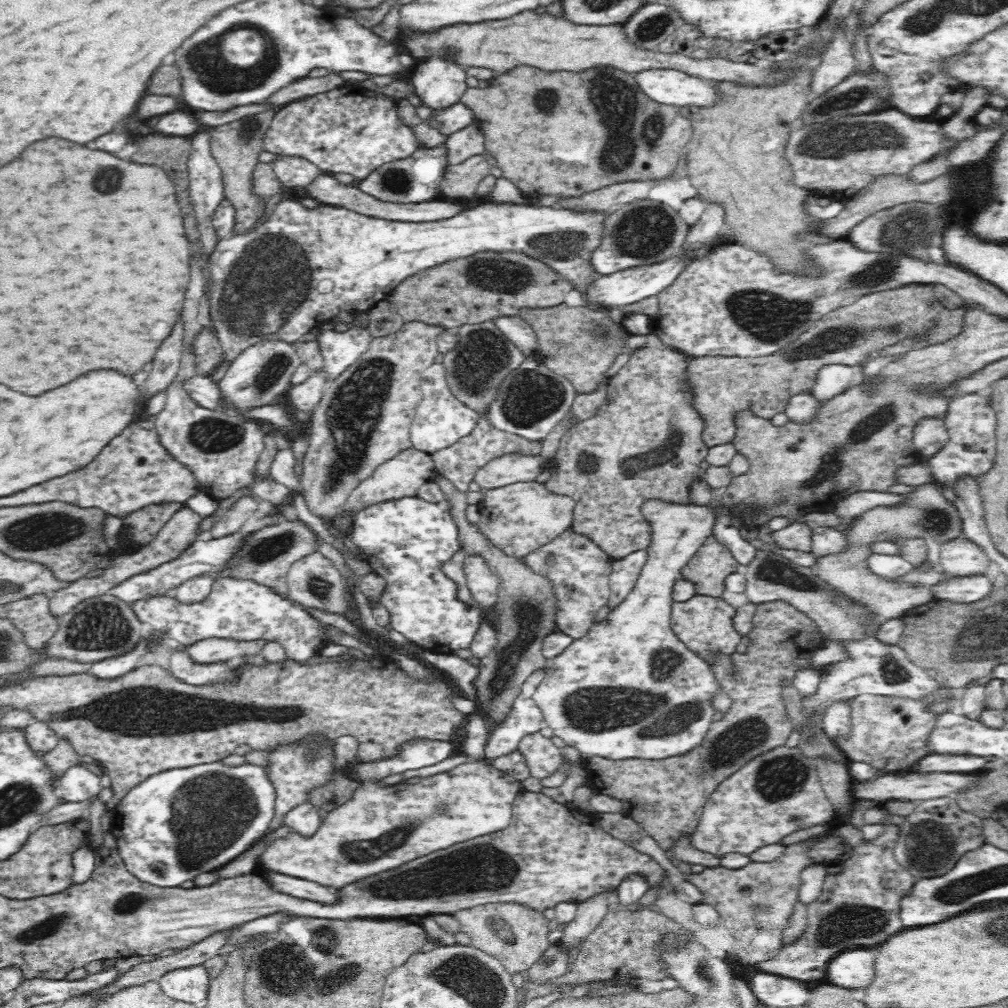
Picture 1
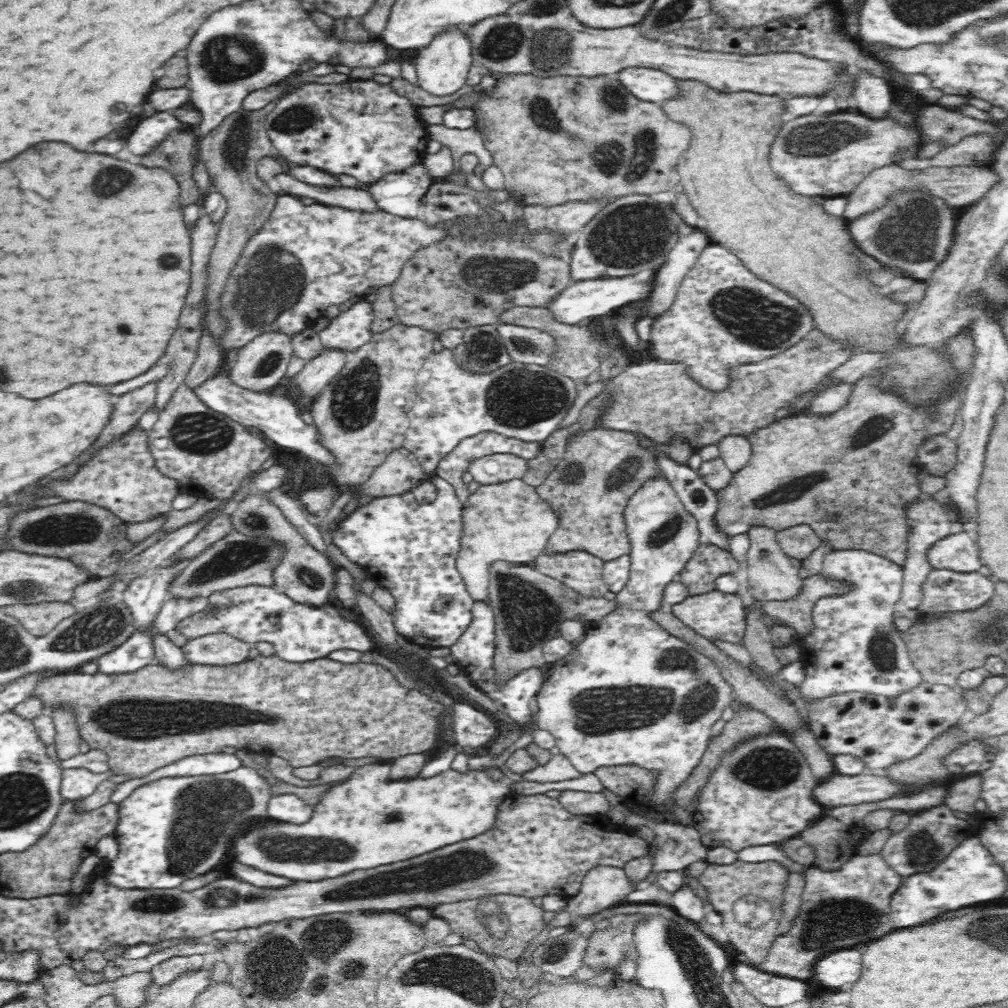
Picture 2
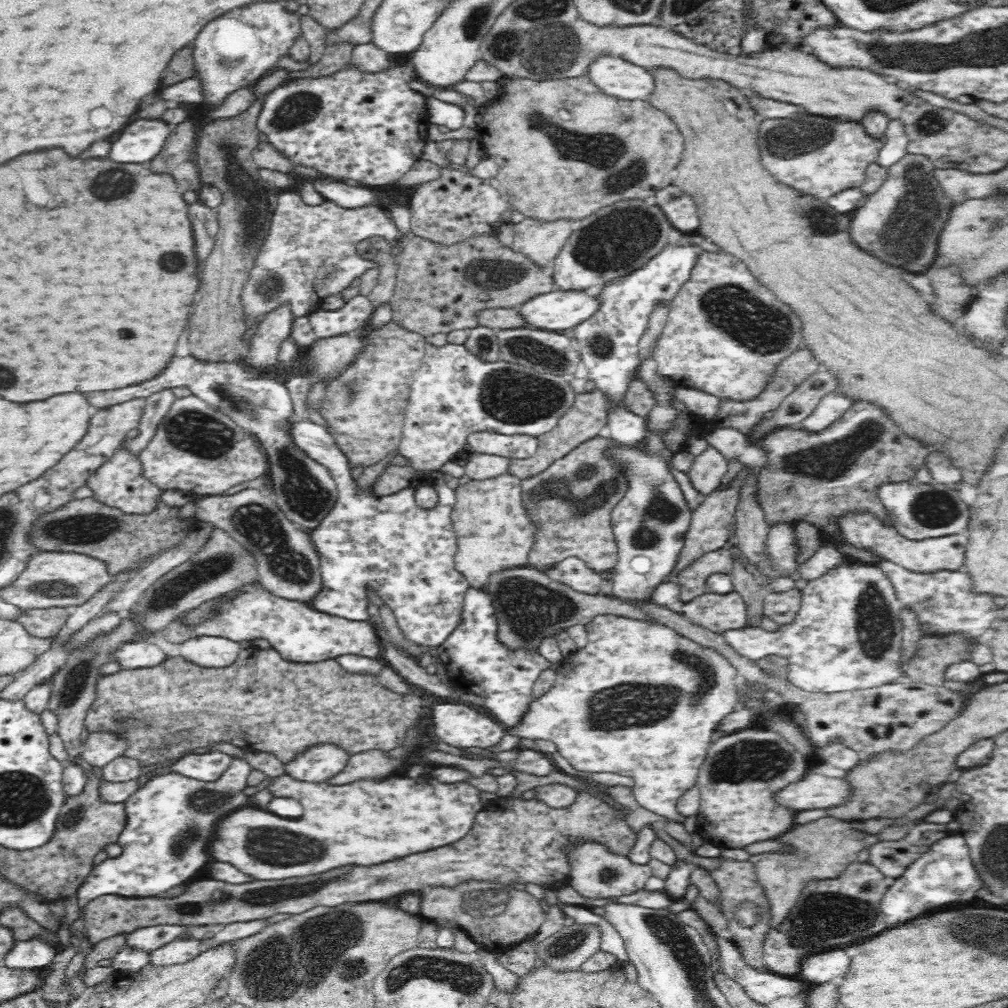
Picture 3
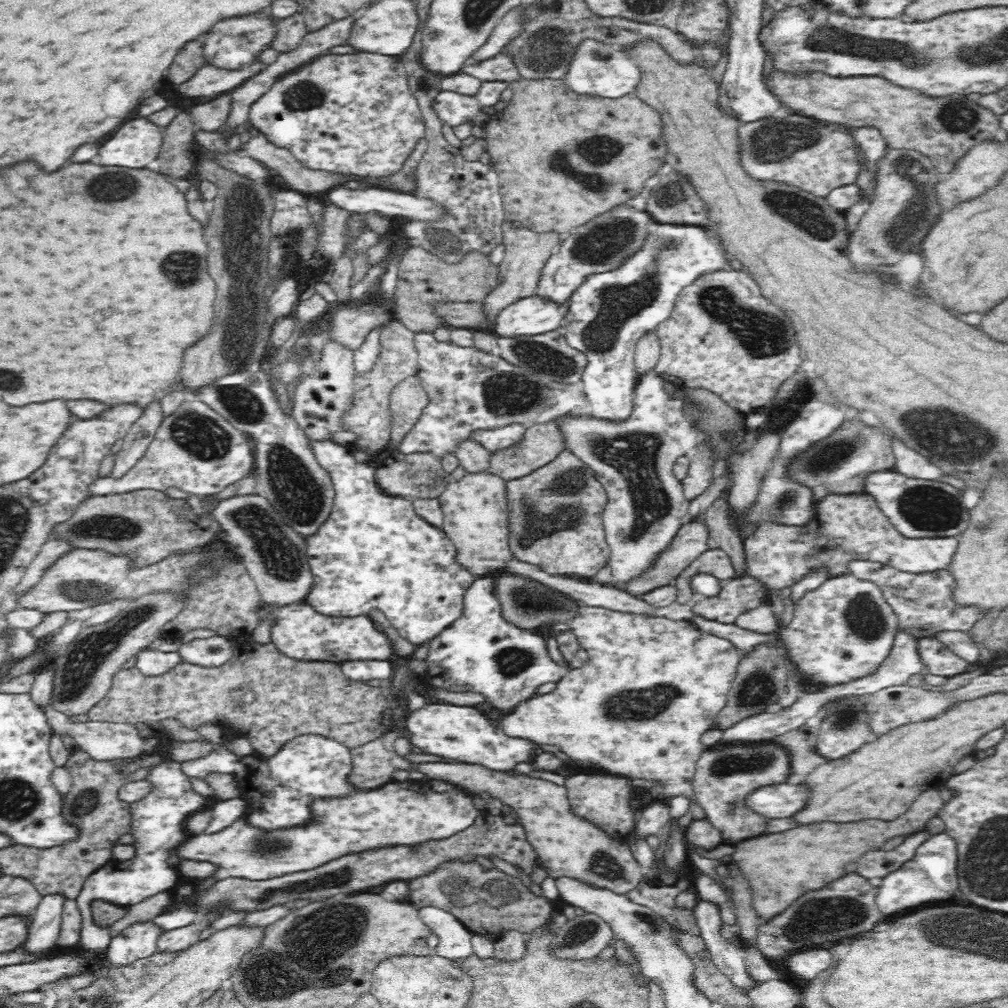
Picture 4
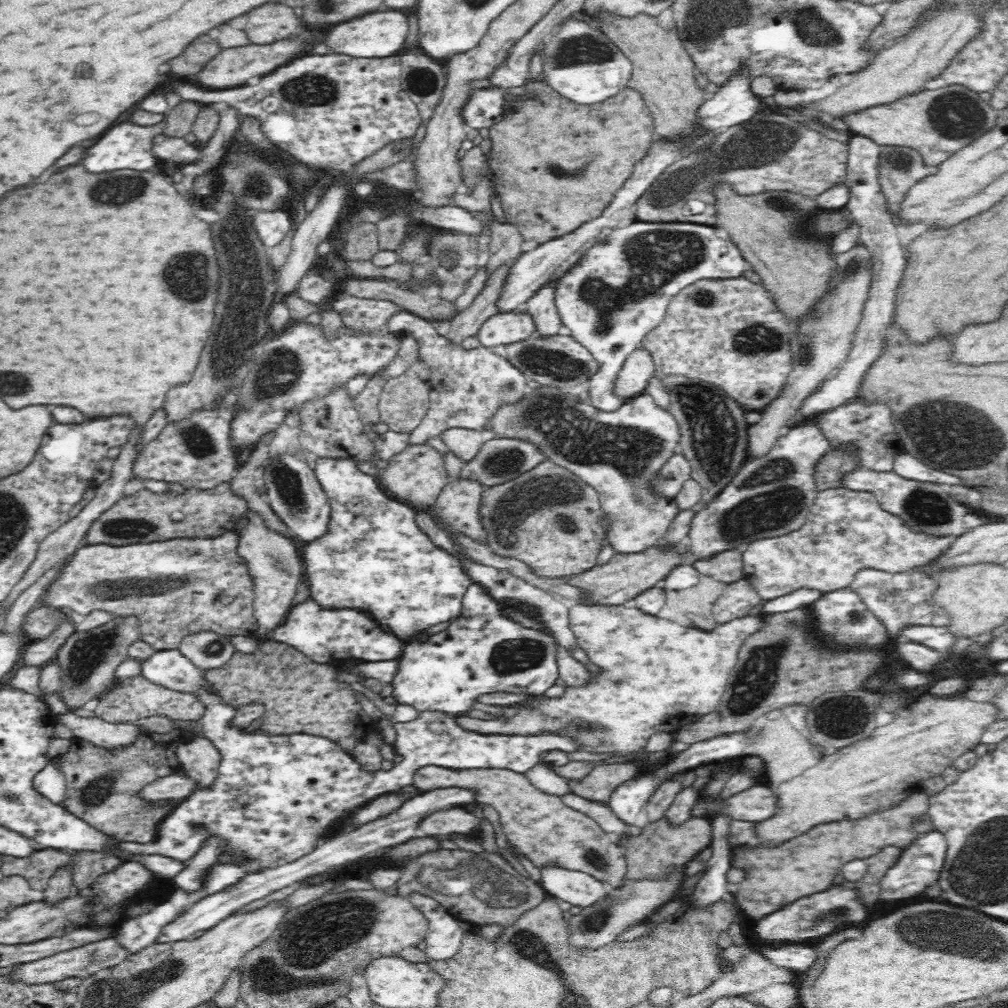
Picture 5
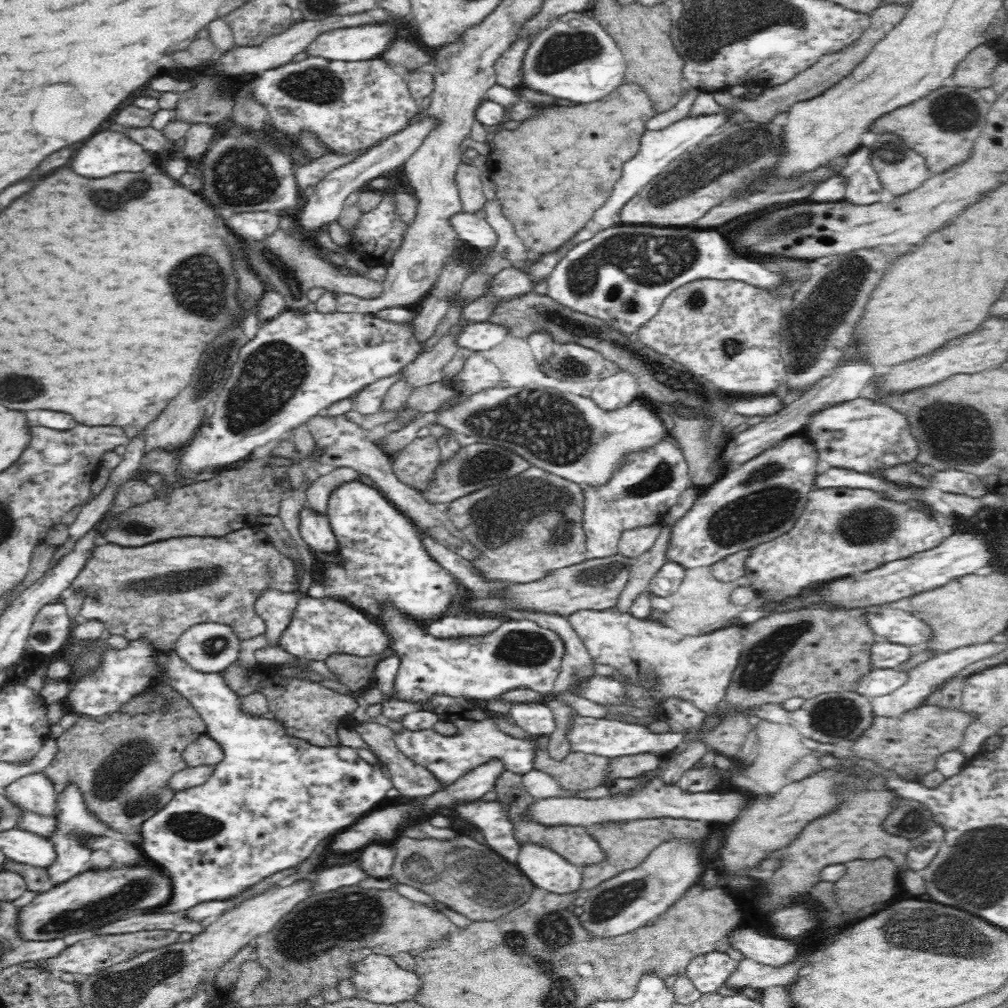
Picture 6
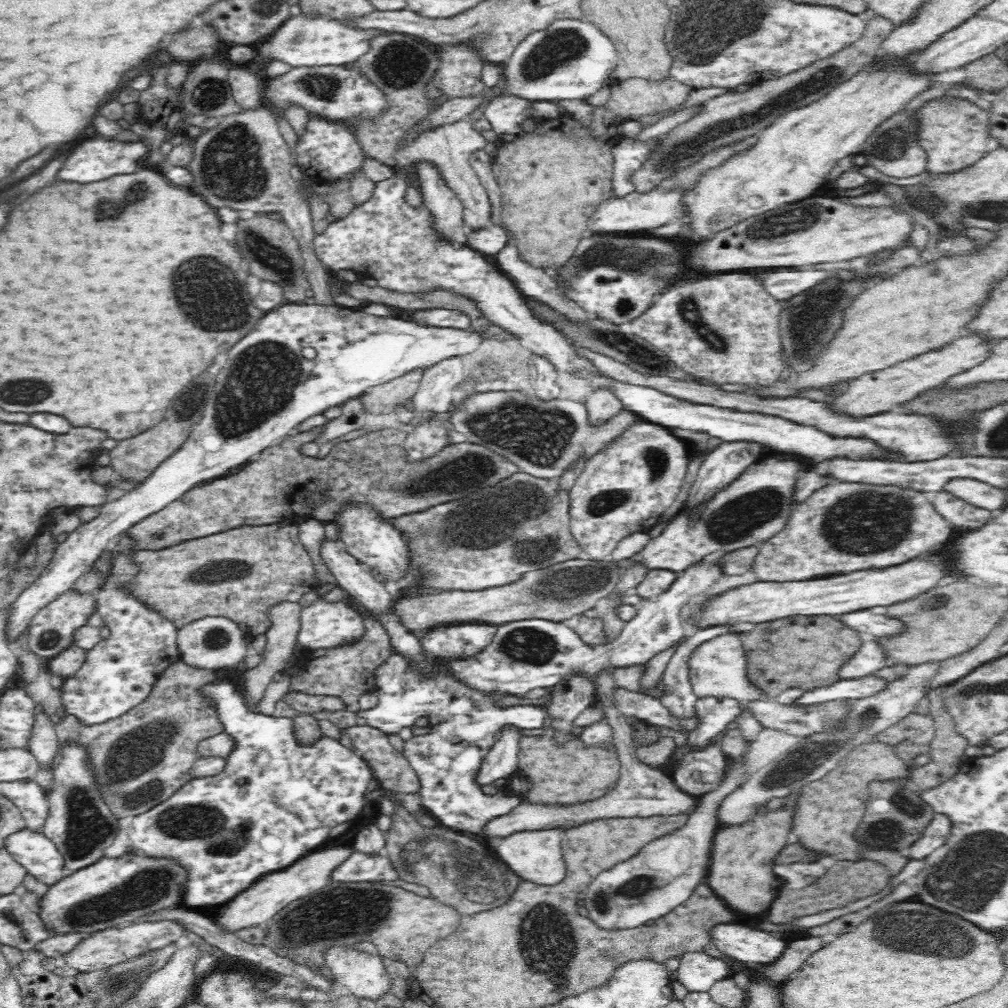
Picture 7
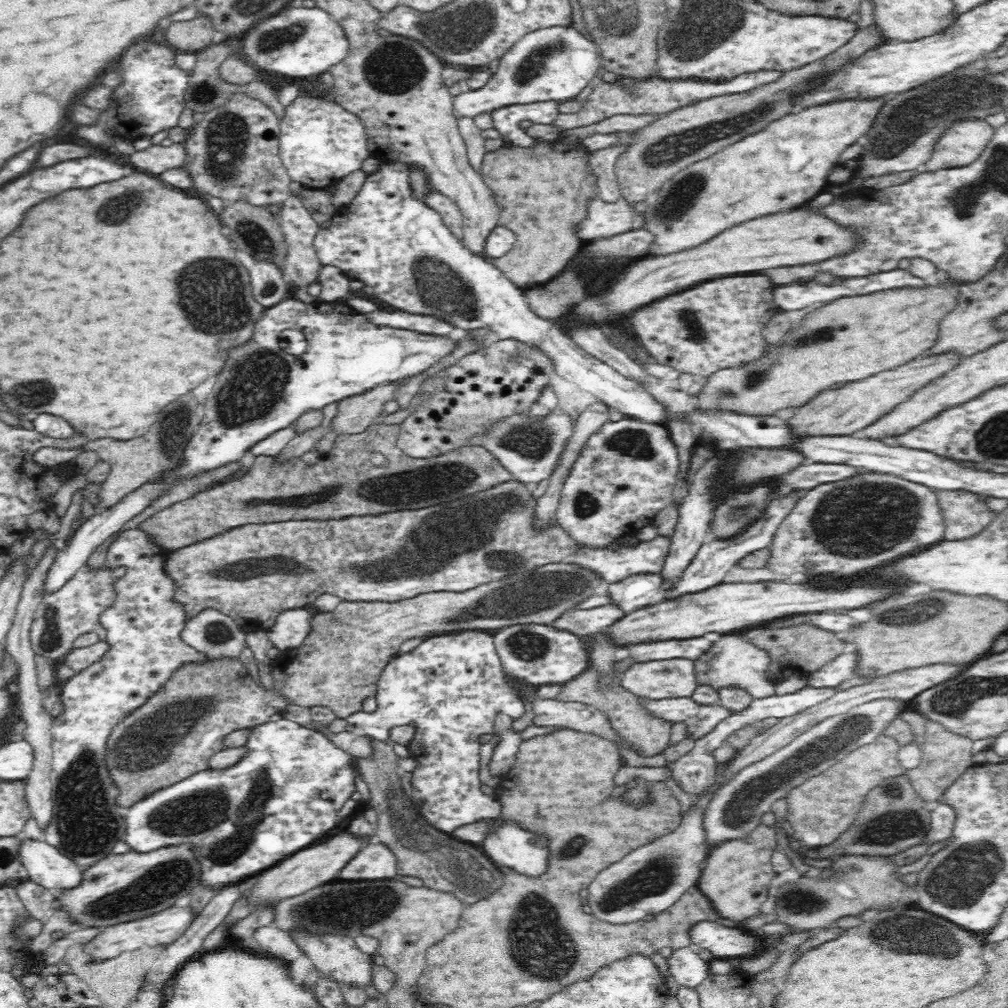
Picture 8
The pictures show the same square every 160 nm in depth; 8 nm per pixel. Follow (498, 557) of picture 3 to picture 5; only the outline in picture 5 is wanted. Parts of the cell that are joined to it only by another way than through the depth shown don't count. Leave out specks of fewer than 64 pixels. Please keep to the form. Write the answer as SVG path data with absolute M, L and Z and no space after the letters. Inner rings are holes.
M450 428L439 436L451 452L466 462L474 458L475 452L484 444L487 437L482 430L464 428ZM453 480L448 482L436 497L431 509L435 516L440 516L442 520L448 522L448 526L454 528L455 531L464 531L473 539L479 542L483 541L485 536L482 536L481 524L479 516L477 516L477 506L479 505L480 493L486 486L480 486L475 480Z

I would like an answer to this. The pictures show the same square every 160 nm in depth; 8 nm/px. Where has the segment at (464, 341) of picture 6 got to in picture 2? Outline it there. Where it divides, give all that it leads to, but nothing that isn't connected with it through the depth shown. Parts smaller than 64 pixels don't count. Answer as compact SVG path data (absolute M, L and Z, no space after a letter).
M634 275L622 276L622 278L605 277L578 281L576 284L568 284L567 287L564 287L544 307L549 310L556 322L562 322L562 324L568 324L568 326L578 326L578 324L588 323L597 316L610 312L613 308L629 303L631 300L638 300L646 293L649 296L653 284L654 279L652 277L640 282L640 280L634 278Z

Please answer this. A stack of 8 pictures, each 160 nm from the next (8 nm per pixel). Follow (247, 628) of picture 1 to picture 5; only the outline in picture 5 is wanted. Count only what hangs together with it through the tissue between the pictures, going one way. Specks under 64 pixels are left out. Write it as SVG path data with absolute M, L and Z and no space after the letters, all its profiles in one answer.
M308 597L304 602L292 607L282 623L272 630L272 639L303 652L318 664L328 664L336 668L348 658L376 661L398 660L402 652L402 642L396 635L384 632L361 610L353 608L322 608Z

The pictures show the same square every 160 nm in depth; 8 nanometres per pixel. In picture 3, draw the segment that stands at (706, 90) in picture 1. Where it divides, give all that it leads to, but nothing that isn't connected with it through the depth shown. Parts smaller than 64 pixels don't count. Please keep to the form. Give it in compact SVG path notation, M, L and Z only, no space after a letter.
M598 53L581 76L616 99L648 99L653 89L653 78L648 69L610 53Z

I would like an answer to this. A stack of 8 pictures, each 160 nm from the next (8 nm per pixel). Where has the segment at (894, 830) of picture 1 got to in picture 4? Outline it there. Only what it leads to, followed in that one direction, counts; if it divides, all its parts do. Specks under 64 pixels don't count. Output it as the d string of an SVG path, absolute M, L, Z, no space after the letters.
M855 872L846 873L842 878L831 881L822 890L800 896L790 908L772 920L763 922L756 933L756 949L775 964L786 958L788 950L810 948L822 942L834 942L858 932L868 932L884 916L875 904L876 882L868 881Z

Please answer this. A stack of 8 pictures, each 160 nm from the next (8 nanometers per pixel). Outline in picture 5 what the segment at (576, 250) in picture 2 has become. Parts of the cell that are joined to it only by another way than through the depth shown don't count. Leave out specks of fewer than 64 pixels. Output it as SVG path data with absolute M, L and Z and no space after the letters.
M548 282L523 306L534 323L534 336L548 338L564 332L561 318L553 304L553 284Z

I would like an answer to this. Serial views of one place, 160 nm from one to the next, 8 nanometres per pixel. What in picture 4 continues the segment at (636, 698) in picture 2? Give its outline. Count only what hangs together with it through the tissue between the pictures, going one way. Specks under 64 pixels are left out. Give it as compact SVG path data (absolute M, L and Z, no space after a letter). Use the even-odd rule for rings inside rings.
M650 370L642 374L633 392L632 414L626 420L605 420L570 412L555 418L556 427L564 439L563 448L573 454L586 469L590 469L592 477L604 487L605 507L602 525L610 552L608 563L611 567L612 583L615 584L639 575L655 556L672 542L672 538L684 524L690 504L683 495L681 483L674 477L673 467L679 457L698 447L705 438L702 433L692 429L690 422L682 415L684 403L666 393L664 382L655 371ZM579 605L567 624L577 636L581 648L586 650L588 662L582 667L569 669L567 676L552 692L536 694L516 705L512 712L496 722L496 726L506 732L506 736L525 738L539 745L553 744L584 765L595 764L615 775L652 780L654 786L651 788L635 790L647 799L669 801L684 795L690 802L688 811L693 819L705 819L705 812L686 780L694 776L694 764L702 750L707 749L700 744L700 738L711 728L716 713L725 705L742 655L740 650L726 637L704 633L692 622L674 621L657 614L616 612Z

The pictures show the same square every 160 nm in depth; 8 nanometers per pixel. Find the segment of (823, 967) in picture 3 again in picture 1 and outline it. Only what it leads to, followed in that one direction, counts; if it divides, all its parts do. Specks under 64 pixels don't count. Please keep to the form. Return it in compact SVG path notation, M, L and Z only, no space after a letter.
M848 950L834 956L826 966L826 980L840 988L864 988L872 980L872 950Z

